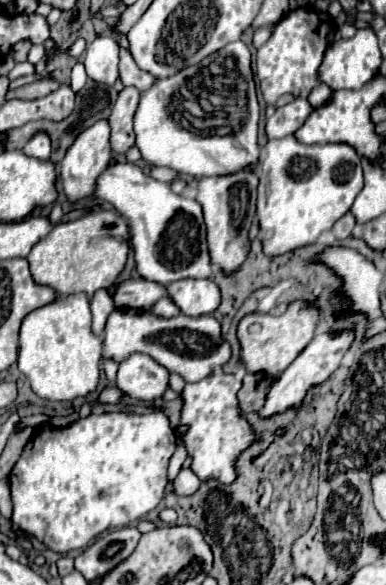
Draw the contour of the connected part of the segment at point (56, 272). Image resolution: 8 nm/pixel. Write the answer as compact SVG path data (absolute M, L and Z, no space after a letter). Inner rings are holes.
M114 210L84 214L78 220L56 224L28 254L30 274L36 284L54 288L58 294L84 292L88 298L100 288L110 288L122 272L128 256L128 224Z

